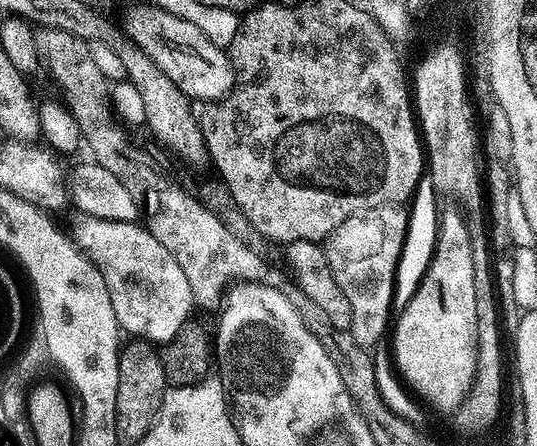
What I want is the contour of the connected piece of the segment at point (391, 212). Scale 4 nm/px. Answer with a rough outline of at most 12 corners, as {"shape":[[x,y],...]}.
{"shape":[[396,204],[342,220],[324,251],[373,348],[389,329],[409,211]]}

